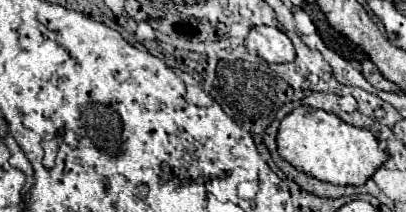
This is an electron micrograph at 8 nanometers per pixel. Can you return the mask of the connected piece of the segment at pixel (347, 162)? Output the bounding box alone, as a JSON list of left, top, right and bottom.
[278,107,390,185]

